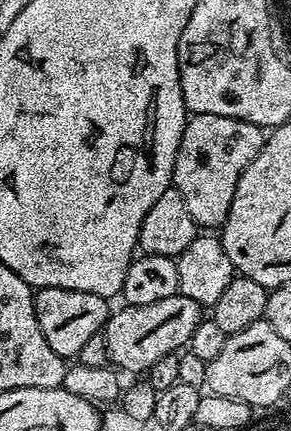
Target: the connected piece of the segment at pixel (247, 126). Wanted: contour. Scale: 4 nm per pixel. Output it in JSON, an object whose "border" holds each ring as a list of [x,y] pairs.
{"border":[[[192,114],[184,127],[182,142],[176,151],[172,187],[182,194],[190,218],[201,229],[216,230],[226,222],[234,202],[238,178],[254,162],[266,139],[265,129],[248,120],[226,118],[222,114]]]}

